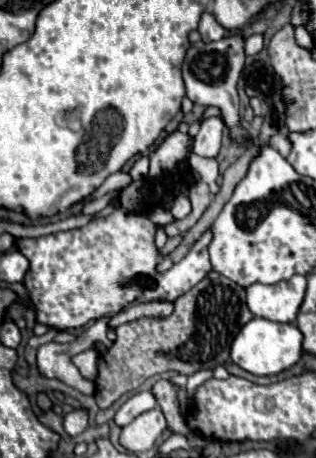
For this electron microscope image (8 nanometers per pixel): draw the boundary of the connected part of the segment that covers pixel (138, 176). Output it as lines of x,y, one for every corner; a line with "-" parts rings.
147,156
140,157
139,160
137,160
131,170
129,171
129,174
133,181
141,180
149,171
149,158

